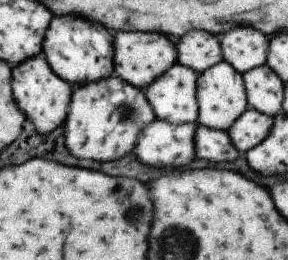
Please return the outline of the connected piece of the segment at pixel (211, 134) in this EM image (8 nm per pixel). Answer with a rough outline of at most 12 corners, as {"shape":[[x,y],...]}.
{"shape":[[199,126],[196,157],[234,162],[241,152],[223,130]]}

